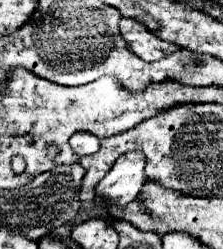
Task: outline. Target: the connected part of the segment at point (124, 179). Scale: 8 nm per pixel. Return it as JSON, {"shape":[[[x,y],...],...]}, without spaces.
{"shape":[[[129,151],[121,155],[111,167],[111,171],[97,185],[95,193],[109,203],[125,207],[129,201],[133,201],[133,197],[139,195],[145,183],[143,167],[145,167],[145,155],[141,151]]]}

